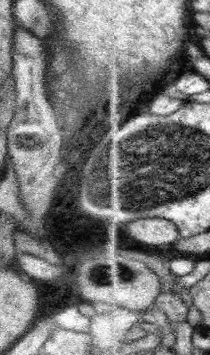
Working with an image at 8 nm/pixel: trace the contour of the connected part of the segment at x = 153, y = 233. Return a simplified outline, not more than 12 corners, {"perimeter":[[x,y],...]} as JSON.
{"perimeter":[[140,218],[127,224],[137,242],[154,249],[175,245],[177,226],[162,218]]}

